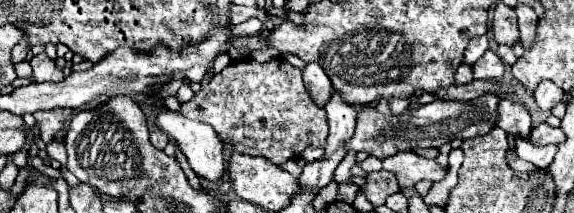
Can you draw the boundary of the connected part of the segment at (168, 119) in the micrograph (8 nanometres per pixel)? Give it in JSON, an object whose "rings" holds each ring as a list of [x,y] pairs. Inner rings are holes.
{"rings":[[[164,106],[158,112],[156,124],[158,124],[160,130],[164,130],[170,138],[176,140],[176,144],[184,152],[184,156],[186,156],[186,160],[188,160],[188,164],[190,164],[190,168],[194,170],[196,176],[212,180],[212,182],[218,182],[226,174],[226,160],[222,156],[224,142],[218,138],[218,134],[212,130],[212,126],[188,120],[188,118],[184,118],[182,112],[172,112],[172,110],[164,108]]]}

